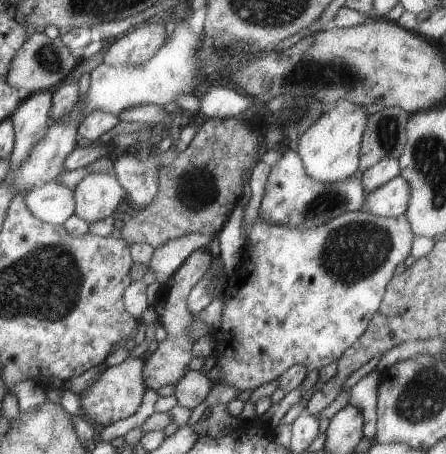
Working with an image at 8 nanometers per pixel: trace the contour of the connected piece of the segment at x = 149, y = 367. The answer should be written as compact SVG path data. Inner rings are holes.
M198 249L181 264L181 267L164 281L156 294L152 304L155 313L157 313L159 323L167 330L167 336L158 343L157 349L144 361L142 367L142 380L146 389L155 389L159 391L163 386L176 383L189 371L191 363L193 338L190 338L188 329L194 322L194 315L188 310L187 298L189 292L195 287L207 271L212 262L213 255L208 249Z

